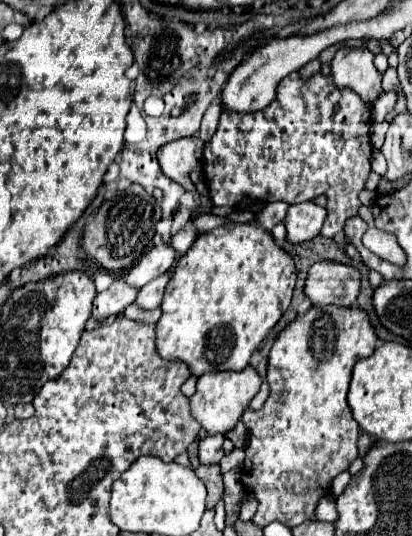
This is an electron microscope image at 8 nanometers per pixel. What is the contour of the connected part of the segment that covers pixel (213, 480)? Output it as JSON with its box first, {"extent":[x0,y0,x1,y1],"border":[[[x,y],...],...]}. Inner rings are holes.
{"extent":[195,465,223,509],"border":[[[199,465],[195,473],[205,483],[207,493],[209,493],[207,495],[207,507],[213,509],[217,499],[223,493],[223,473],[221,473],[221,467],[219,465]]]}

